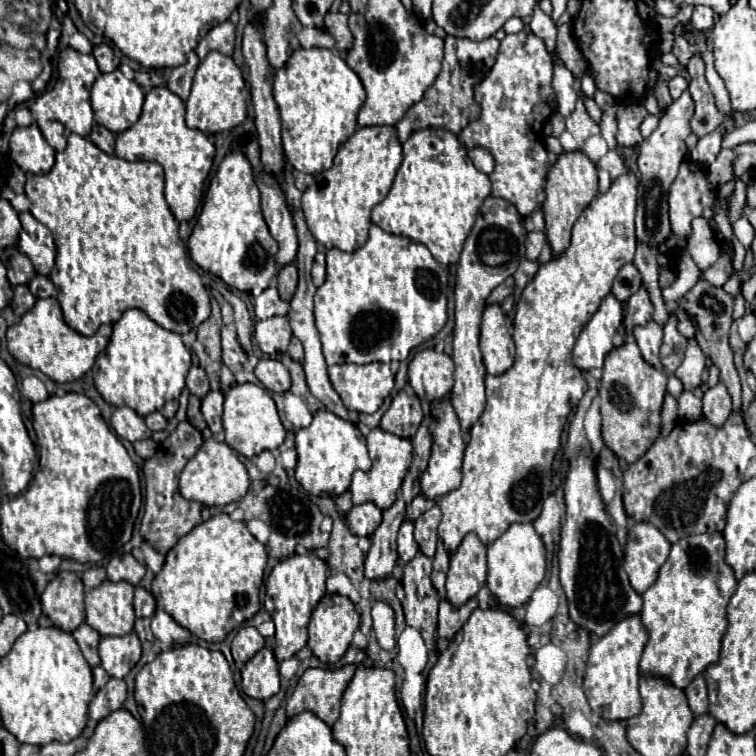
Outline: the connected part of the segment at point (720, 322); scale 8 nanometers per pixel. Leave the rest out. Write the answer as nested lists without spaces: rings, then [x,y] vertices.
[[[699,279],[697,285],[677,303],[683,311],[691,313],[691,317],[695,317],[697,323],[697,341],[701,345],[701,349],[705,353],[709,353],[709,359],[713,365],[717,365],[721,369],[721,383],[727,385],[731,397],[733,397],[733,409],[739,411],[741,409],[741,383],[739,383],[739,375],[737,369],[733,365],[733,351],[729,347],[729,327],[733,323],[733,303],[735,303],[735,295],[725,293],[723,287],[715,287],[711,283],[707,283],[705,279]]]

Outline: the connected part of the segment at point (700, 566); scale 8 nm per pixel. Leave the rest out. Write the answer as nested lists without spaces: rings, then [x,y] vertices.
[[[701,533],[679,539],[671,545],[671,555],[665,565],[659,569],[657,581],[641,595],[643,609],[641,619],[649,631],[649,641],[645,645],[641,657],[641,675],[643,673],[659,673],[661,677],[671,677],[673,685],[685,689],[693,677],[703,673],[707,665],[719,659],[721,639],[727,629],[727,603],[737,589],[737,579],[733,569],[725,563],[725,539],[721,533]]]

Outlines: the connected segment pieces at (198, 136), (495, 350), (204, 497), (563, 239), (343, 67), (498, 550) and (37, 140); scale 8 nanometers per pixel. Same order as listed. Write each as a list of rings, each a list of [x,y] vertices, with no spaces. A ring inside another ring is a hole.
[[[165,85],[153,87],[145,95],[145,113],[141,113],[139,121],[117,135],[115,155],[127,161],[147,159],[157,161],[165,171],[165,199],[177,221],[189,221],[197,205],[203,197],[205,181],[213,167],[215,145],[211,139],[197,129],[189,129],[185,125],[185,103]]]
[[[497,303],[485,305],[479,347],[487,373],[501,375],[513,365],[515,345],[511,333],[507,331],[507,317]]]
[[[211,437],[207,441],[203,441],[199,451],[185,465],[185,469],[181,473],[179,489],[185,499],[199,501],[205,507],[227,505],[227,503],[233,503],[233,501],[239,501],[241,497],[245,497],[245,493],[249,489],[249,475],[247,475],[245,465],[239,461],[237,453],[227,443],[219,443]]]
[[[571,151],[571,153],[561,153],[555,165],[547,173],[547,183],[545,183],[545,193],[547,199],[543,203],[543,213],[545,213],[545,233],[547,239],[553,247],[553,257],[561,255],[569,241],[571,241],[571,227],[577,221],[577,217],[583,213],[583,209],[597,197],[597,169],[595,163],[583,153],[583,151]]]
[[[297,49],[289,61],[275,73],[275,103],[281,115],[281,137],[287,161],[303,173],[319,175],[333,165],[339,145],[357,129],[357,113],[365,101],[365,89],[357,73],[343,57],[329,49]]]
[[[513,523],[497,541],[487,547],[487,587],[491,595],[505,607],[519,607],[529,601],[531,593],[545,577],[545,545],[537,535],[533,523]]]
[[[33,123],[29,127],[17,127],[9,139],[11,159],[25,171],[43,175],[49,173],[55,163],[55,149],[47,145],[43,133]]]

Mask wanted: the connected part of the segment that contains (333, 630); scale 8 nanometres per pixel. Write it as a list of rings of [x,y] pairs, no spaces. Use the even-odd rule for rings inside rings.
[[[325,595],[319,605],[311,613],[309,621],[309,649],[323,661],[323,663],[335,663],[343,657],[347,647],[351,645],[353,633],[359,629],[359,613],[355,611],[355,605],[345,595]]]

